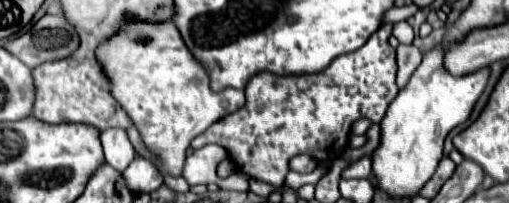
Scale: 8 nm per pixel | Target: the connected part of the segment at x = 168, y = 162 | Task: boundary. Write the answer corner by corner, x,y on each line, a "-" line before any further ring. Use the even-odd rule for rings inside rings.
171,22
165,26
129,26
117,38
109,38
103,48
99,46
97,58
101,58
105,74
111,78
117,102
135,122
145,146
159,156
159,170
171,176
181,176
185,150
197,134
245,104
243,90
211,90
209,70
187,48
177,26

